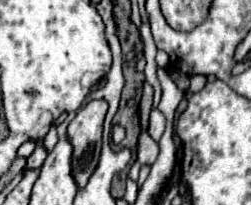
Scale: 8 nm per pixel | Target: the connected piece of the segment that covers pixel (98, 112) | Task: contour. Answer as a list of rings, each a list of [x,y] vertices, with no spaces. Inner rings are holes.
[[[106,101],[86,103],[70,121],[66,137],[72,145],[72,177],[78,189],[84,189],[100,161],[102,121],[106,115]]]

